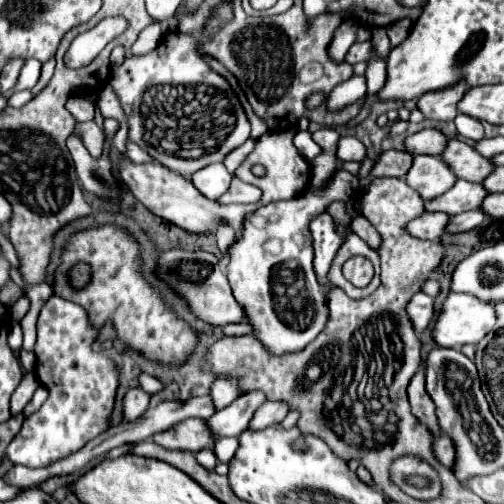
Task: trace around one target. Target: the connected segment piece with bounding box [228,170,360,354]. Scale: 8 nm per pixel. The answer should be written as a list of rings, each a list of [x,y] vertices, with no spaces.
[[[338,170],[332,180],[318,192],[306,192],[302,196],[294,196],[290,200],[270,202],[256,212],[248,214],[242,222],[242,232],[228,248],[228,282],[236,300],[244,306],[250,324],[254,326],[254,336],[274,354],[298,352],[310,344],[328,320],[326,294],[318,284],[312,270],[312,234],[308,232],[308,224],[314,216],[318,216],[326,206],[334,200],[350,200],[358,194],[360,184],[358,178],[346,170]]]

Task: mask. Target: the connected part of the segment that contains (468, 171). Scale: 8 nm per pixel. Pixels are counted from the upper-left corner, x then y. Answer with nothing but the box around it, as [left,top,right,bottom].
[442,138,494,182]

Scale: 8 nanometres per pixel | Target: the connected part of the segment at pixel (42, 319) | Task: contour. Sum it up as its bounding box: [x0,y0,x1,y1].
[6,296,118,468]

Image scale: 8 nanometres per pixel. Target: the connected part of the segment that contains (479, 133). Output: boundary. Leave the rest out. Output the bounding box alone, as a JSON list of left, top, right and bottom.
[454,114,484,142]

